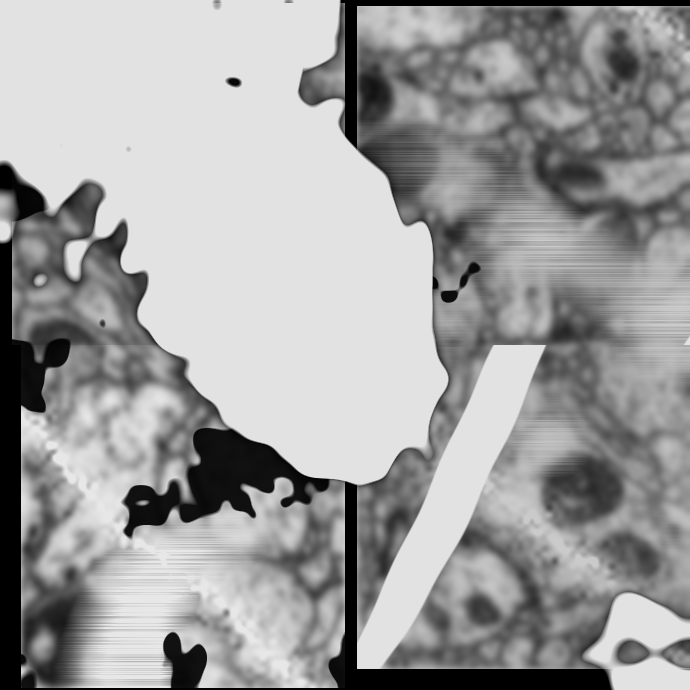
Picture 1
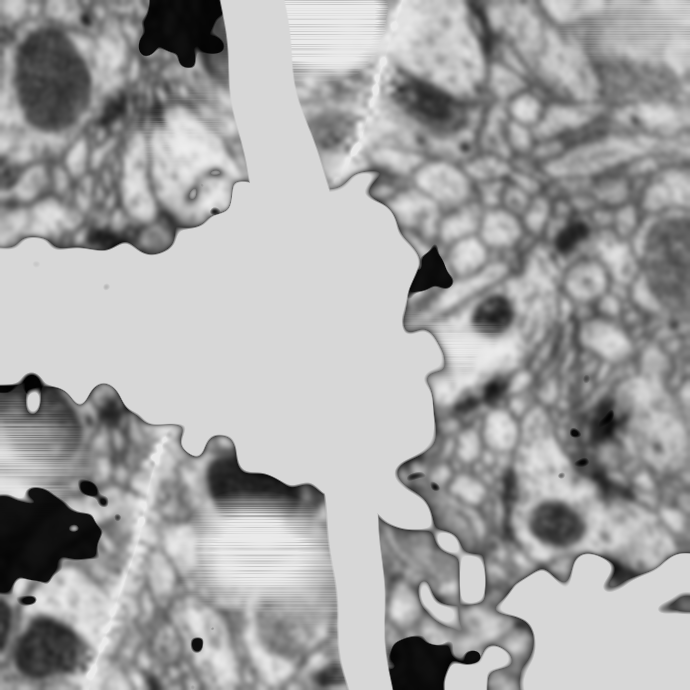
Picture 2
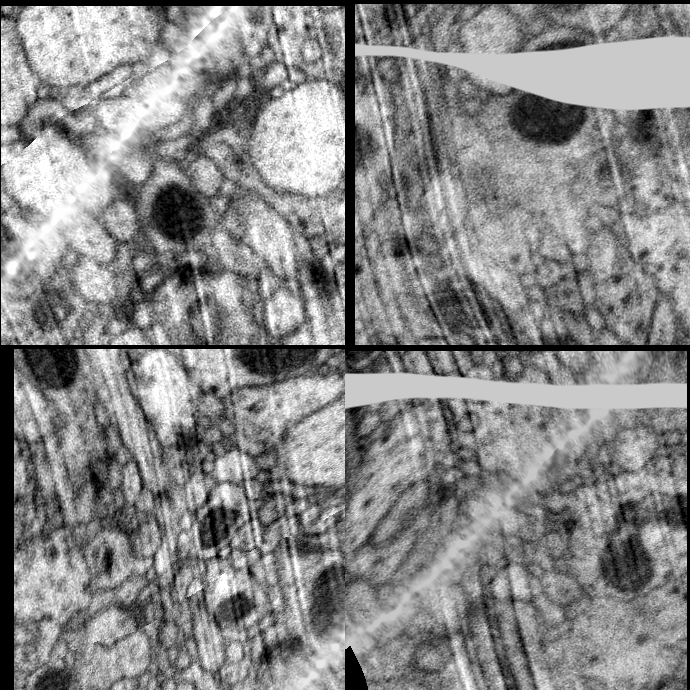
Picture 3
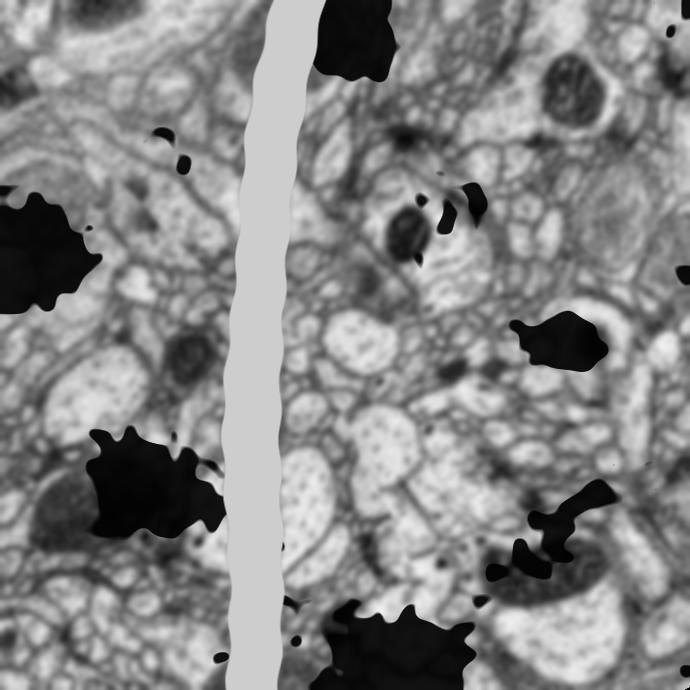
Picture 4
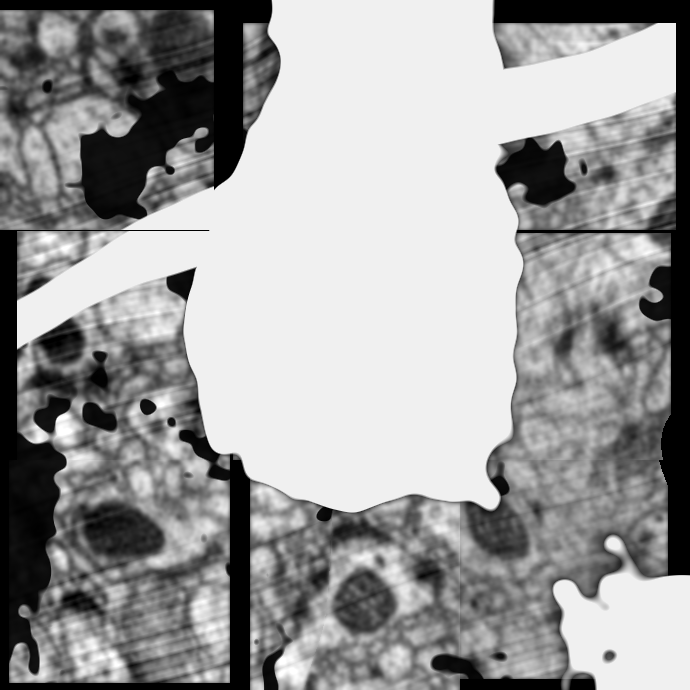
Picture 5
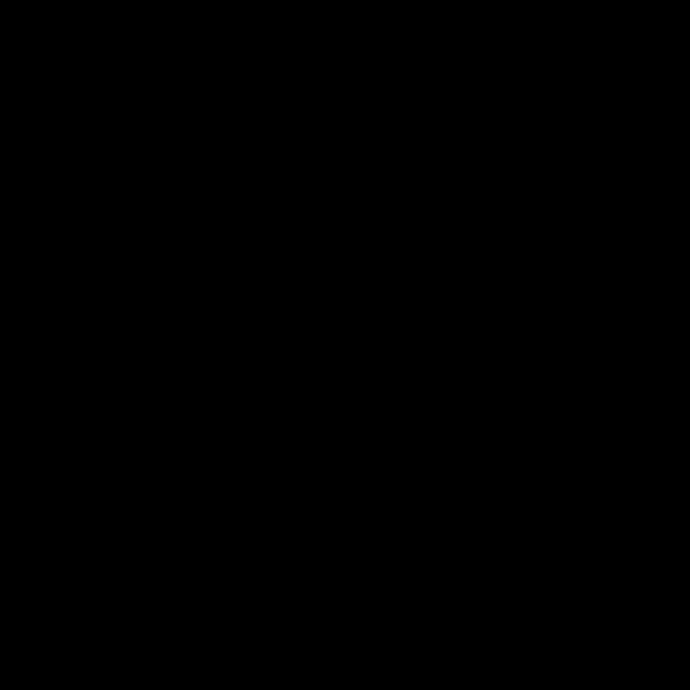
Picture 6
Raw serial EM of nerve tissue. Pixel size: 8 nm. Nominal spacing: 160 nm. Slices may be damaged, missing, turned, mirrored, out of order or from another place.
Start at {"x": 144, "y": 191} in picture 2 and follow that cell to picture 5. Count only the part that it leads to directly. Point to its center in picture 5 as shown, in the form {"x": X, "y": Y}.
{"x": 43, "y": 184}

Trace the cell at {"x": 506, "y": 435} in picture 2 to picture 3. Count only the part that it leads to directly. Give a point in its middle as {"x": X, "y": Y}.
{"x": 635, "y": 445}

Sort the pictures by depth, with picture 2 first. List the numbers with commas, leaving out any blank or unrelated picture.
2, 4, 5, 1, 3

